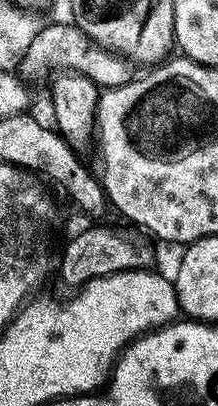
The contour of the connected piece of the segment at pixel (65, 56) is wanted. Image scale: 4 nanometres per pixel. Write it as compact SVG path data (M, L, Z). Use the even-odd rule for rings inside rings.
M76 24L69 25L45 25L42 28L35 43L27 51L19 64L19 73L26 82L33 81L48 82L58 71L68 71L85 76L98 86L101 91L107 89L118 89L126 85L131 80L130 62L124 57L118 57L115 53L110 53L108 49L102 49L95 44L91 38L78 29Z

